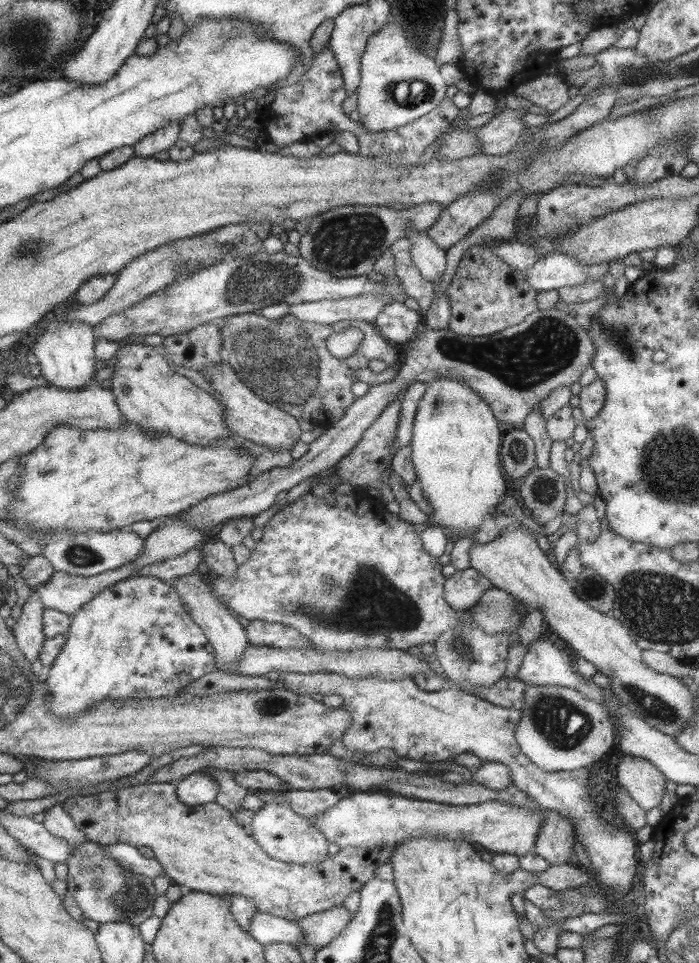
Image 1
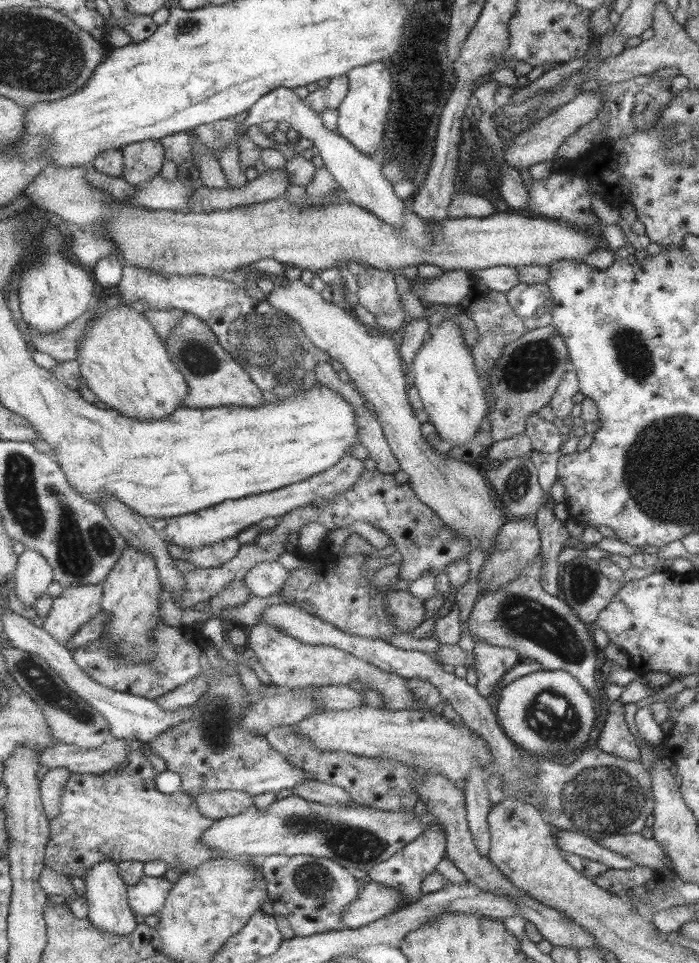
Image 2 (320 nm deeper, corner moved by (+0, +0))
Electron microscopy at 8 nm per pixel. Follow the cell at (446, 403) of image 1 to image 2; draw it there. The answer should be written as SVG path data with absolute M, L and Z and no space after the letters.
M443 319L429 326L427 336L411 362L411 386L417 391L422 410L426 412L428 422L433 426L433 432L439 436L439 440L451 443L452 448L471 441L479 430L485 408L489 406L485 404L479 376L473 368L473 358L463 344L460 326L453 319Z

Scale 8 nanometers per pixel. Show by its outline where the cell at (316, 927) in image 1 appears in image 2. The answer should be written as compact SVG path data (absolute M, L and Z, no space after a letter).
M367 881L358 892L358 898L341 913L341 924L345 929L359 928L377 921L395 911L401 901L399 890L386 887L378 882Z

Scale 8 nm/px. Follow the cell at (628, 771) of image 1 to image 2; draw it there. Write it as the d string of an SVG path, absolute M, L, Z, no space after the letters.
M619 700L612 701L607 706L603 728L601 729L596 742L599 750L607 754L615 755L627 760L639 760L639 749L635 737L629 733L625 721L623 721L623 704Z

